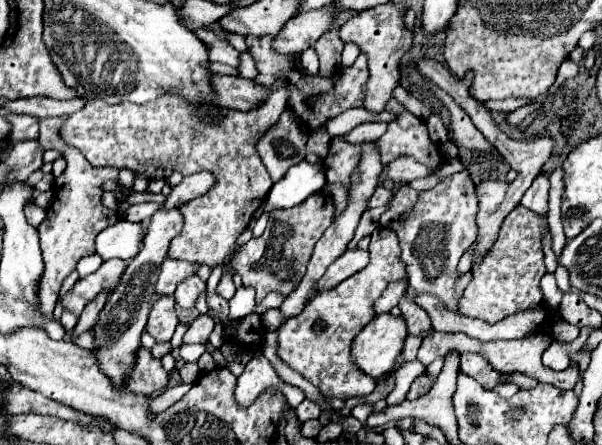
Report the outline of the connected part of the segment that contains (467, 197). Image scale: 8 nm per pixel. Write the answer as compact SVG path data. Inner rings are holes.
M468 172L448 176L428 192L416 192L408 186L396 192L390 210L382 216L380 224L384 228L392 228L400 238L402 262L406 264L410 280L406 298L414 300L416 294L430 292L436 294L450 310L458 310L458 298L454 296L454 280L458 278L456 266L476 238L476 212L478 198Z

